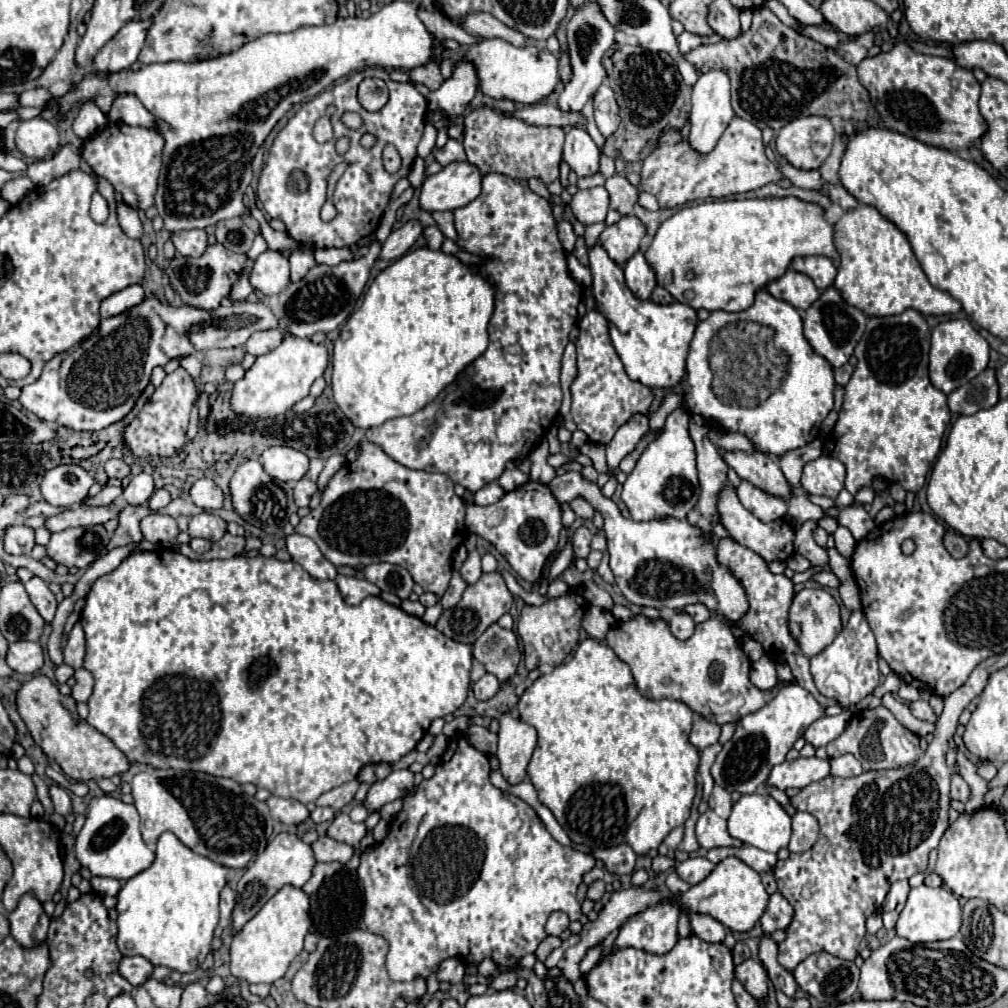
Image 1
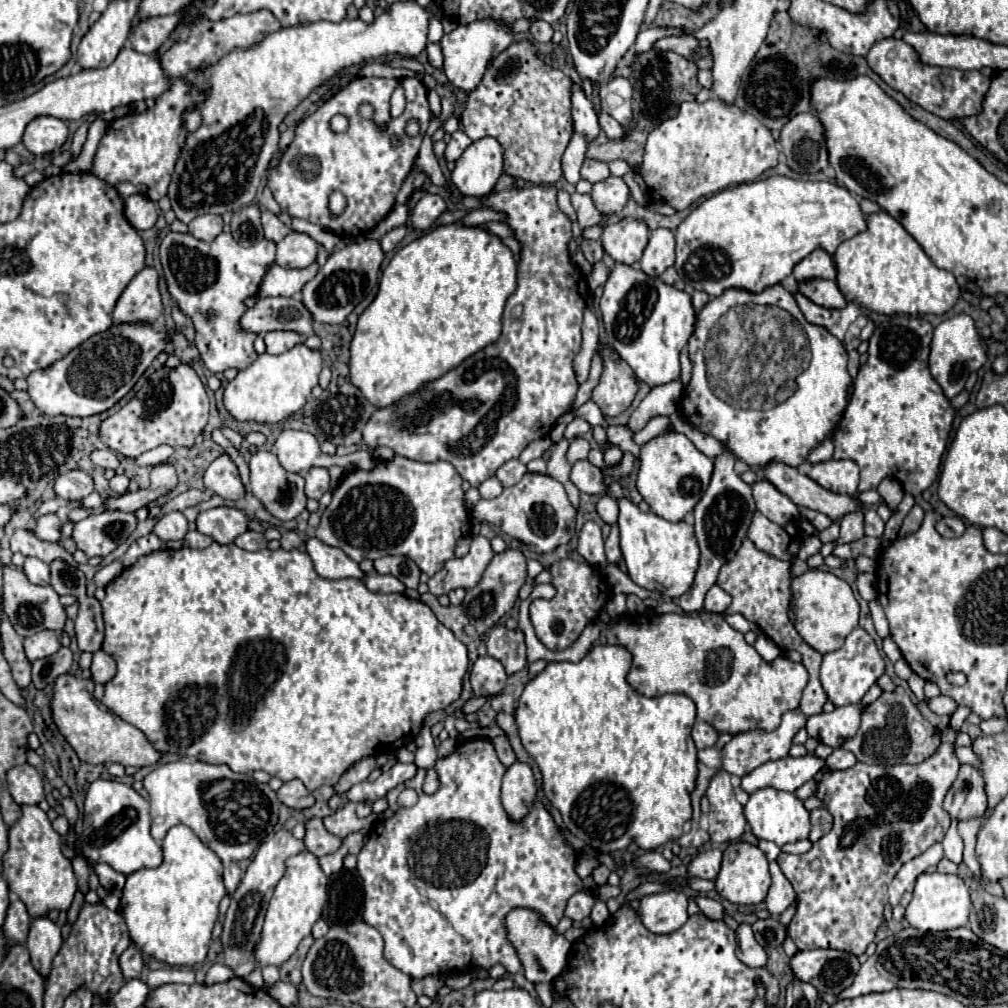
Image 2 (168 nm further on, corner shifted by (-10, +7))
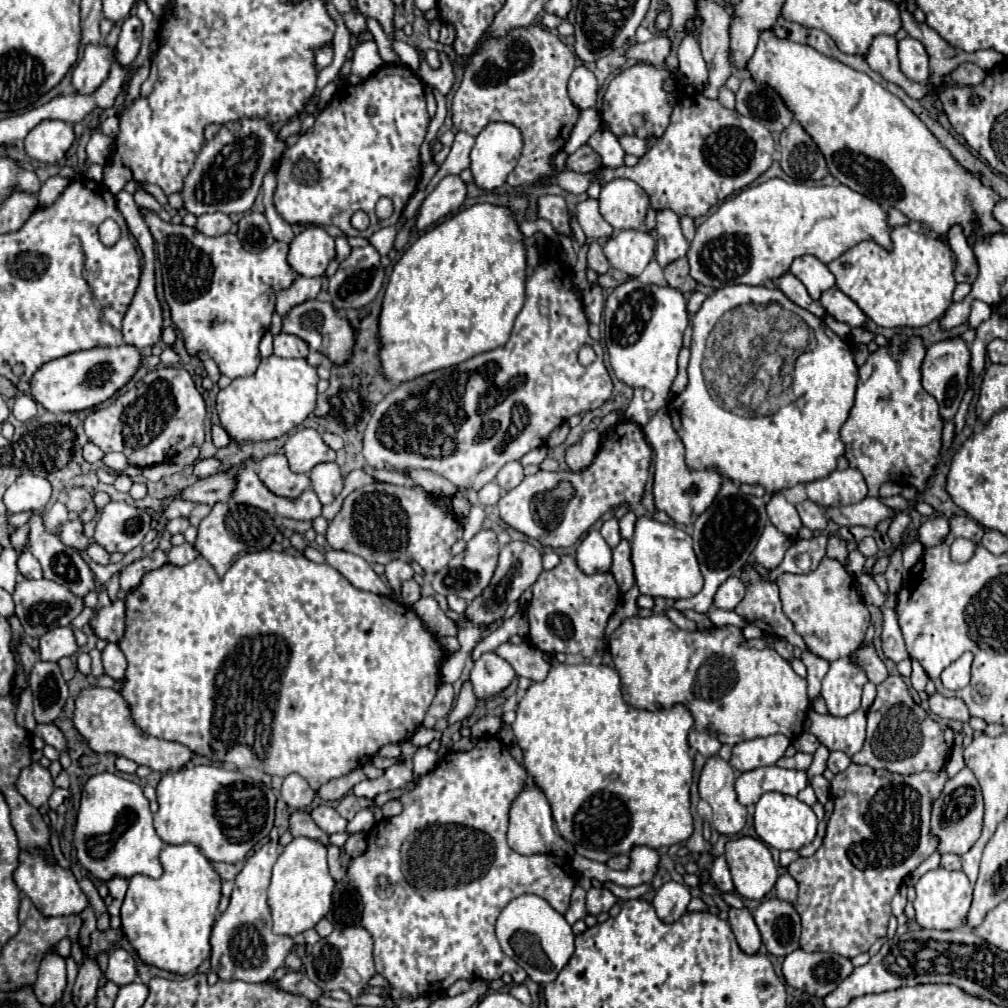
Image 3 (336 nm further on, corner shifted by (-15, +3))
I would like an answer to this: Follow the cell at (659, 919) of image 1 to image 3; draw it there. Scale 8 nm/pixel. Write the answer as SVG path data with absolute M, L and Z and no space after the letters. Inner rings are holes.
M666 882L656 890L656 896L652 900L652 906L656 908L656 914L662 922L676 922L686 912L686 906L690 902L690 892L684 884L678 882Z

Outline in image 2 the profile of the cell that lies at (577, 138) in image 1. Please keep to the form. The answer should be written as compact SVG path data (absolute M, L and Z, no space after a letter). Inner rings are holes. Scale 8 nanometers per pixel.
M573 86L571 102L573 102L573 128L575 128L575 132L581 134L587 142L593 142L599 136L601 126L597 122L597 114L593 110L593 104L585 98L581 86Z

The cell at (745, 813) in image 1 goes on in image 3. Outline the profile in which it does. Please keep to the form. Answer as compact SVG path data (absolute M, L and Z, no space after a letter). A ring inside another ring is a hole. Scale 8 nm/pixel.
M768 792L756 802L754 826L756 826L756 834L760 836L760 840L766 842L770 848L776 848L780 852L782 850L800 850L814 840L818 818L812 812L812 808L808 804L800 802L798 798L786 796L780 792Z

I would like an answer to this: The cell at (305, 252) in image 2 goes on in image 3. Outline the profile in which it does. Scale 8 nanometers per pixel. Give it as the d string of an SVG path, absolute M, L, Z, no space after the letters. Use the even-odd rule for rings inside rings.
M304 228L290 244L288 264L300 276L322 276L334 256L334 238L324 228Z

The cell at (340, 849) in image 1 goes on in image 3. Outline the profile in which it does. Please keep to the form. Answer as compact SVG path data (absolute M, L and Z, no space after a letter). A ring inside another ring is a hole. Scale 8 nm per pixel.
M298 810L298 812L292 812L290 818L290 832L292 836L308 836L308 838L320 838L320 842L324 842L328 846L328 834L324 834L316 822L312 822L310 814L304 812L304 810Z

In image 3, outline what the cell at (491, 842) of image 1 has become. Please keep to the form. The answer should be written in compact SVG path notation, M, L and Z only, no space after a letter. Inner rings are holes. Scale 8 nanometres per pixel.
M484 736L476 742L476 746L468 752L448 752L436 766L436 770L428 772L426 776L422 776L418 780L418 786L404 794L400 798L400 802L404 804L404 810L402 814L398 816L392 816L392 818L382 818L380 822L374 824L374 828L368 832L366 836L366 852L352 858L348 856L346 852L340 852L340 862L342 862L342 870L346 872L346 878L348 878L348 884L360 894L360 898L364 896L364 910L362 910L362 928L366 928L374 940L374 968L376 968L376 974L384 976L386 982L390 986L386 986L384 990L396 998L396 1000L404 1000L404 1002L412 1002L416 1000L418 996L426 996L426 994L442 994L446 992L456 980L474 980L474 978L482 978L482 980L498 980L502 978L502 974L510 974L514 978L516 984L522 984L526 980L526 972L512 960L508 958L498 940L496 940L496 934L494 934L494 924L496 924L496 918L500 916L502 908L514 900L516 896L520 894L540 894L542 898L546 898L550 902L550 906L564 914L568 910L568 904L570 904L570 894L572 894L572 888L574 888L574 876L572 876L572 868L568 862L562 862L558 860L556 856L550 856L550 854L536 854L536 856L520 856L516 854L508 844L506 844L506 830L508 830L508 812L510 812L510 804L514 802L514 798L518 796L518 792L526 786L526 780L528 780L528 774L526 770L512 758L510 750L496 738L496 736Z

